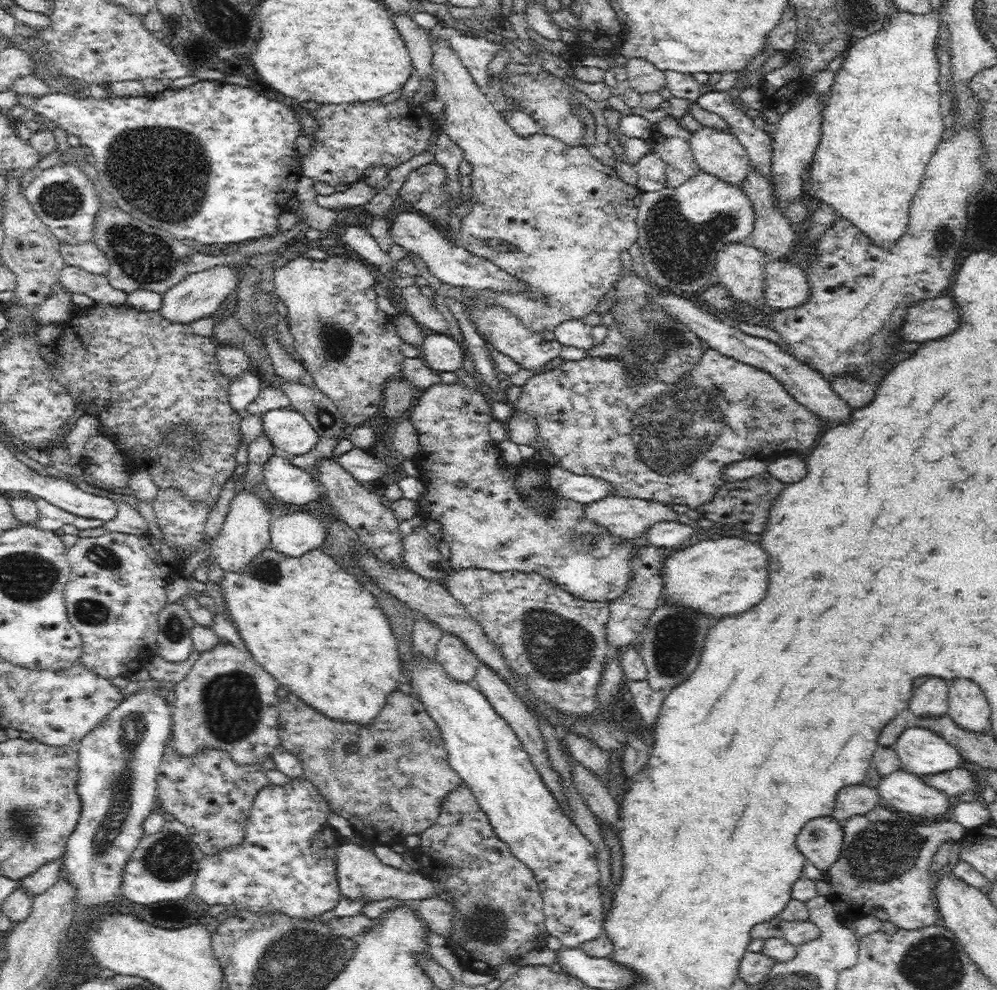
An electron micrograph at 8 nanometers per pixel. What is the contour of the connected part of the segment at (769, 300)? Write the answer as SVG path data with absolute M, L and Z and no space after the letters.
M769 260L765 266L765 304L773 310L799 307L811 297L806 270L786 260Z

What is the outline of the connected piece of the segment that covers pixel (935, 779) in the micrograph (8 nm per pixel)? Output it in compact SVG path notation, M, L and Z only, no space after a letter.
M952 768L952 770L940 772L932 776L920 776L922 781L932 787L945 792L950 796L958 796L974 790L979 785L977 778L971 770L964 768Z

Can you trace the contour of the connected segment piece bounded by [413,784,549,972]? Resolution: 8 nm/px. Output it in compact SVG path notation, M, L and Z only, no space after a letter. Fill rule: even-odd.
M465 784L448 793L440 806L436 824L427 828L420 838L420 845L413 850L413 858L420 864L422 874L444 885L444 892L450 892L454 900L452 932L446 936L446 941L464 970L494 972L500 964L516 962L527 952L546 948L549 932L544 924L544 913L541 910L544 901L538 881L532 869L516 859L510 847L494 833L488 815Z

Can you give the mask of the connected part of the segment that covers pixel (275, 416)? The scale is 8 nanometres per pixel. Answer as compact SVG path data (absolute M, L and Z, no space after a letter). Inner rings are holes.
M292 407L269 410L266 414L261 415L261 417L262 433L272 441L275 450L282 455L293 457L306 454L306 452L310 452L316 446L316 442L319 440L318 433L306 420L306 417Z

